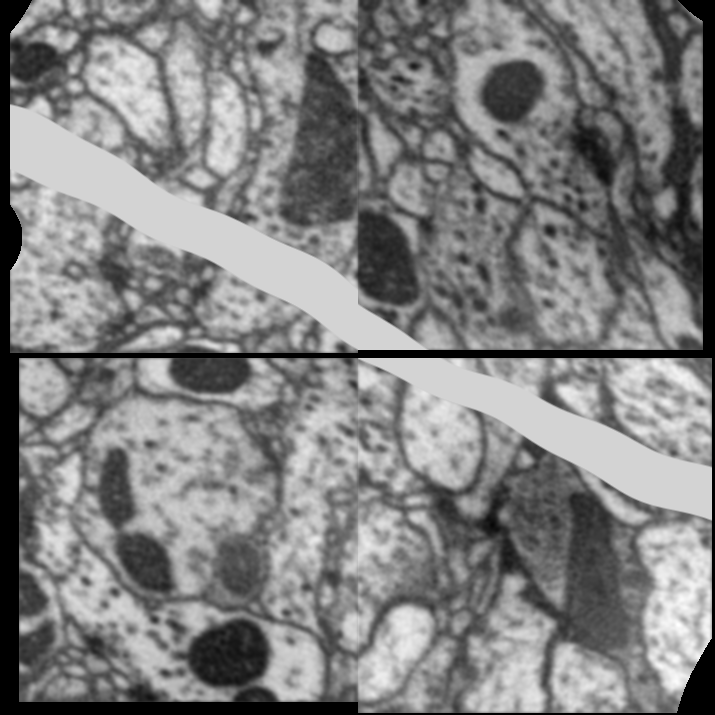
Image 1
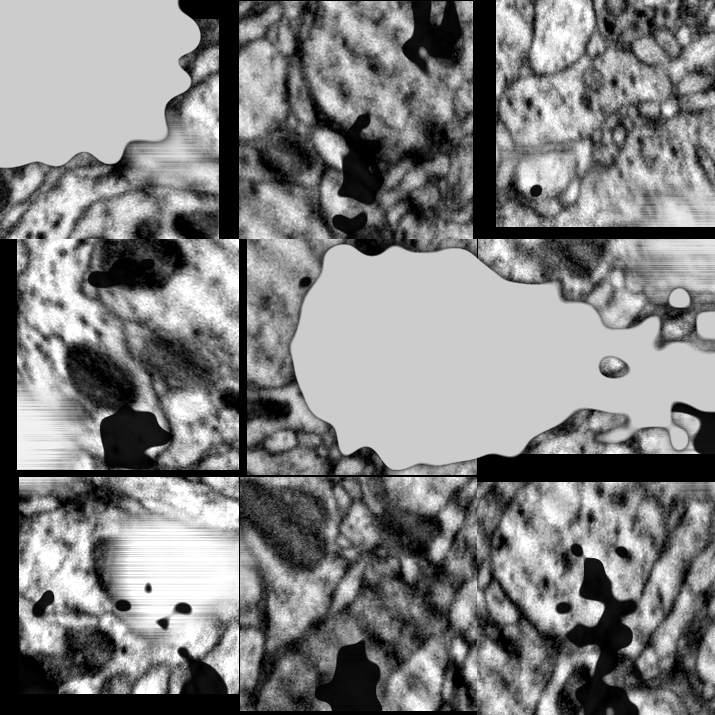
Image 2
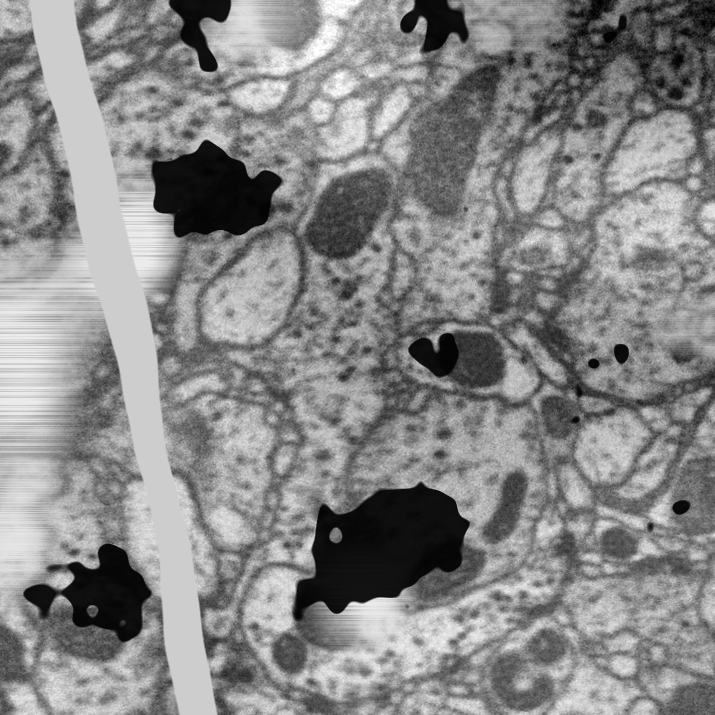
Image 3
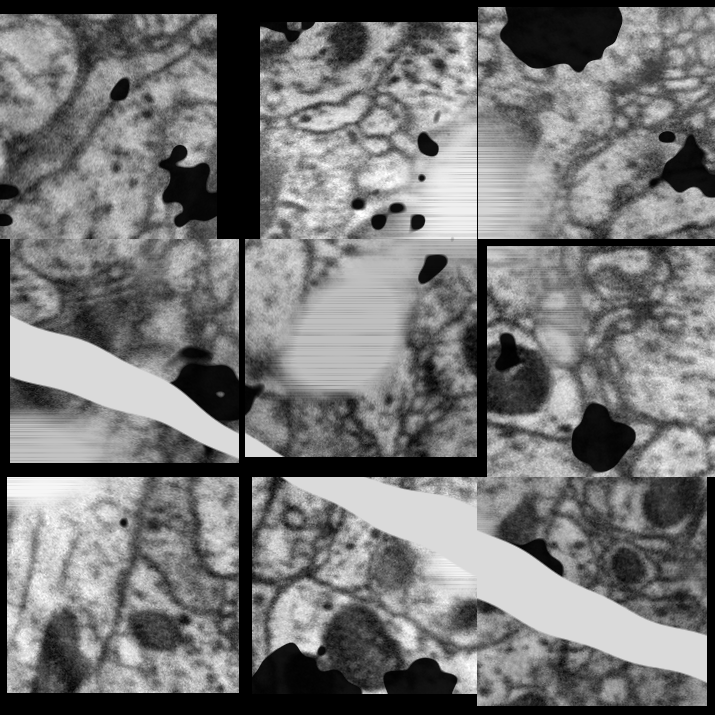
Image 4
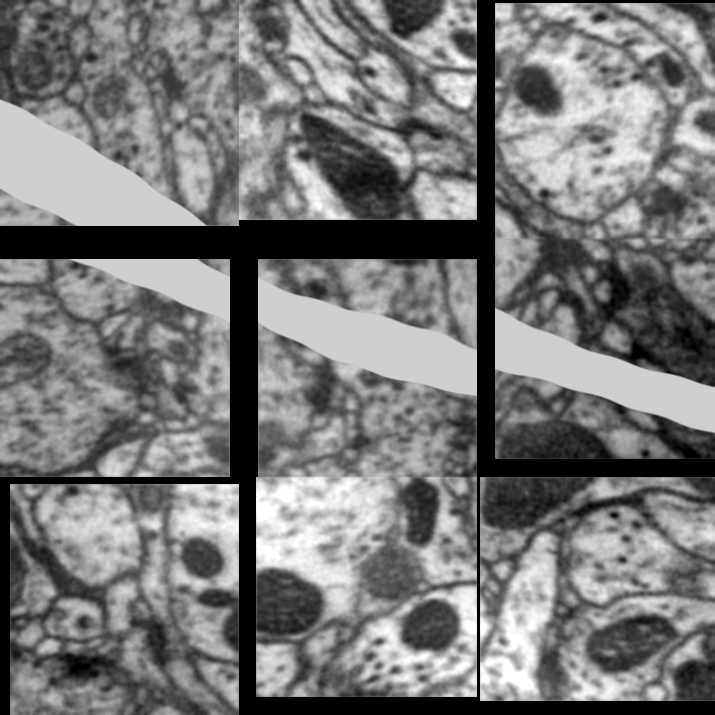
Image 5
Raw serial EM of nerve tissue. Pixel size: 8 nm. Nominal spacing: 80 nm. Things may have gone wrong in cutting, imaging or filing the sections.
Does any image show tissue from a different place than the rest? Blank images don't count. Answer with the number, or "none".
none

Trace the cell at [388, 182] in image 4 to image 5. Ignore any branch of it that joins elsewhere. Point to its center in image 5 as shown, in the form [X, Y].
[333, 73]

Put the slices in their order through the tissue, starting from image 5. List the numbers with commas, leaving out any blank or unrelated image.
5, 2, 3, 1, 4

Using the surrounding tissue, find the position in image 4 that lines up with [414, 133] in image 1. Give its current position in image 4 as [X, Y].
[414, 114]

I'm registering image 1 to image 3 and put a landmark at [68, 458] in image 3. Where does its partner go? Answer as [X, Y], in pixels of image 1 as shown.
[489, 618]

